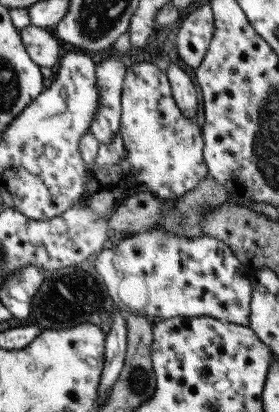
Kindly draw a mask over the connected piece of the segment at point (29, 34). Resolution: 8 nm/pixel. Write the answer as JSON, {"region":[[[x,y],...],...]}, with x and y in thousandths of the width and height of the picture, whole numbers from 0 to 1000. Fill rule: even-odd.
{"region":[[[100,61],[68,70],[72,97],[108,146],[129,160],[197,167],[204,148],[233,119],[204,90],[168,68]]]}

